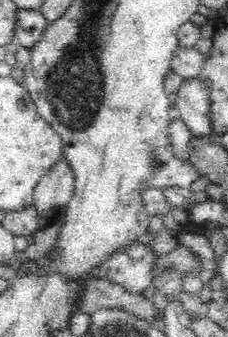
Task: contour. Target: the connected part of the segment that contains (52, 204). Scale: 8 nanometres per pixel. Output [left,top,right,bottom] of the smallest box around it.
[33,160,74,225]

